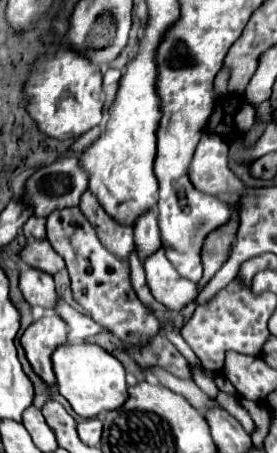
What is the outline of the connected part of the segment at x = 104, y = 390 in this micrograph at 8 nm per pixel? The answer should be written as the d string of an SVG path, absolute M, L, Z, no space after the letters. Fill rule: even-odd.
M61 344L55 348L53 356L53 370L57 376L59 394L67 398L71 408L83 416L93 418L103 410L115 410L127 400L127 382L125 382L125 368L121 362L105 352L97 344Z

